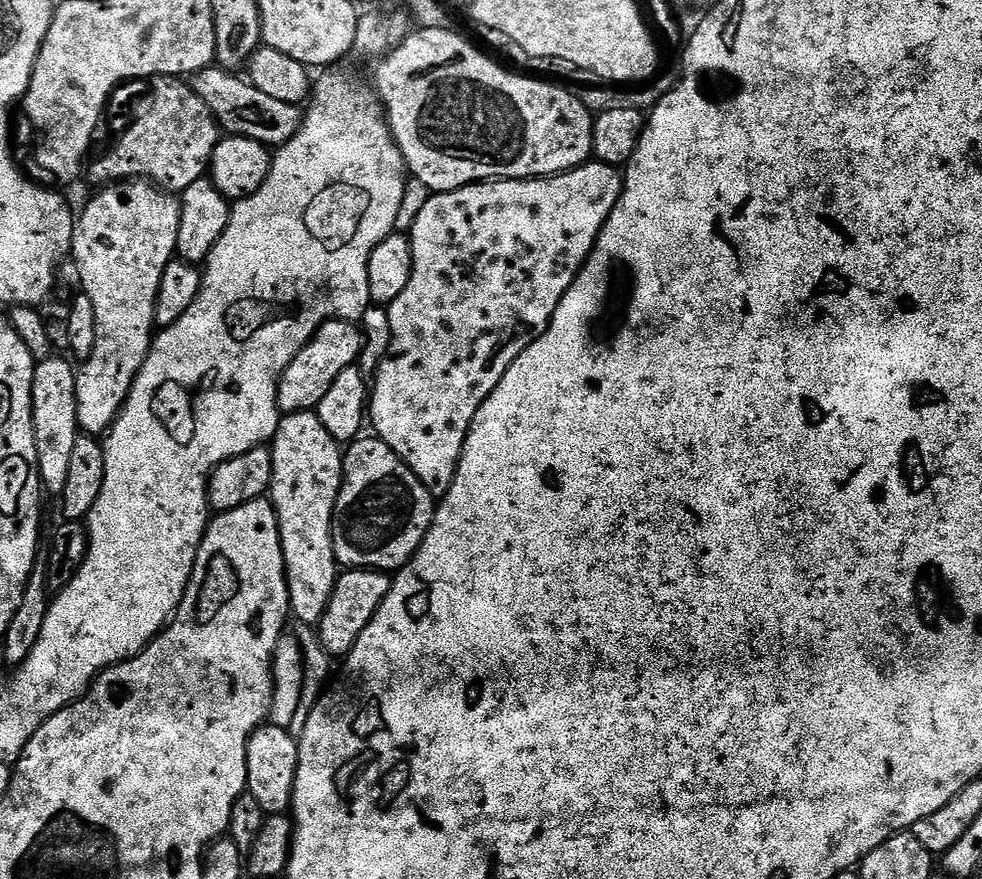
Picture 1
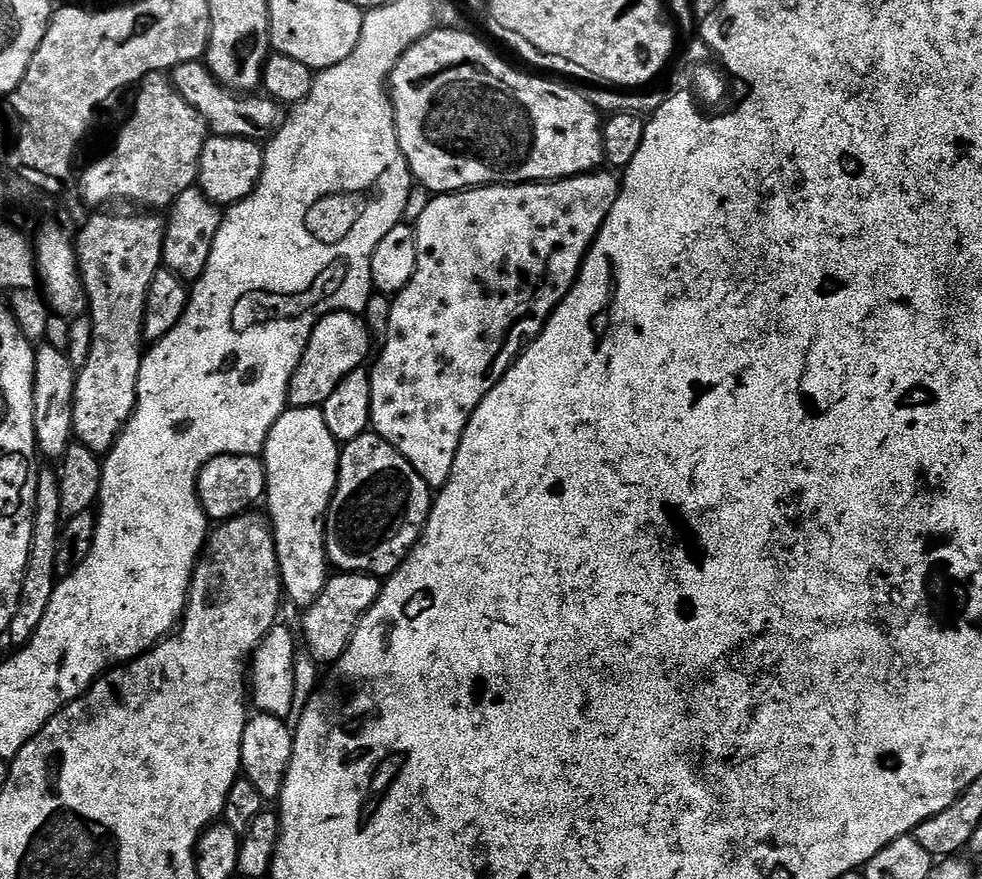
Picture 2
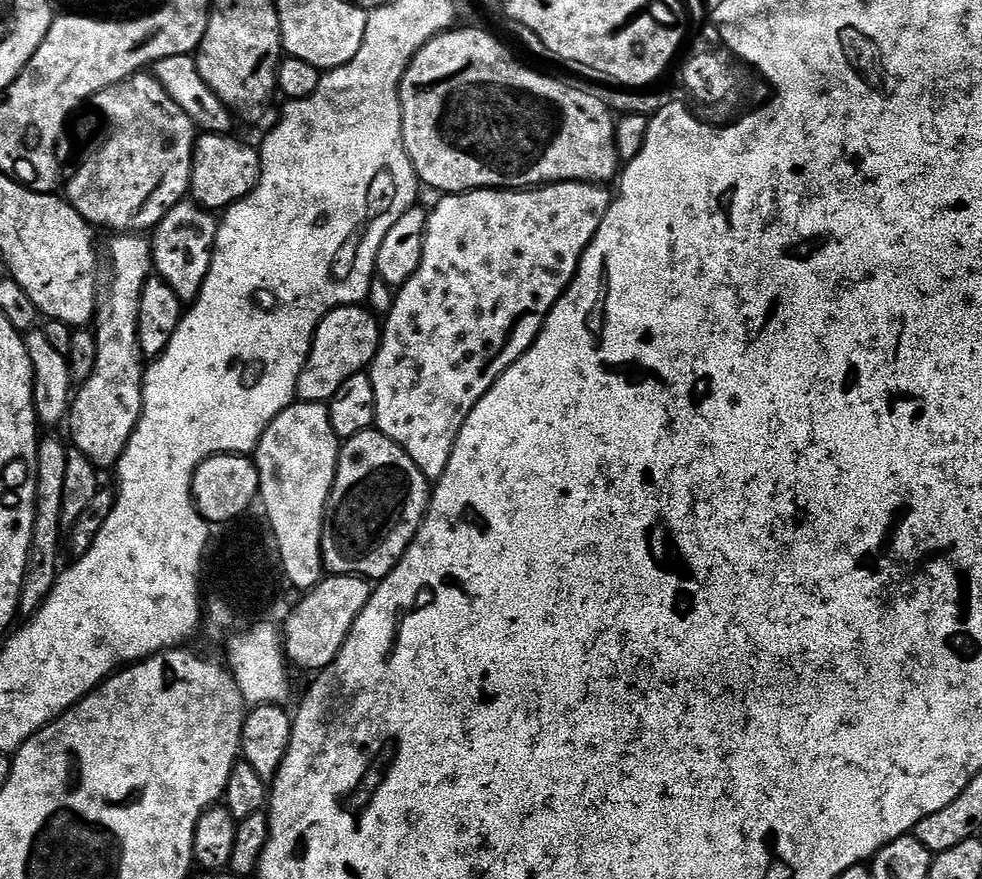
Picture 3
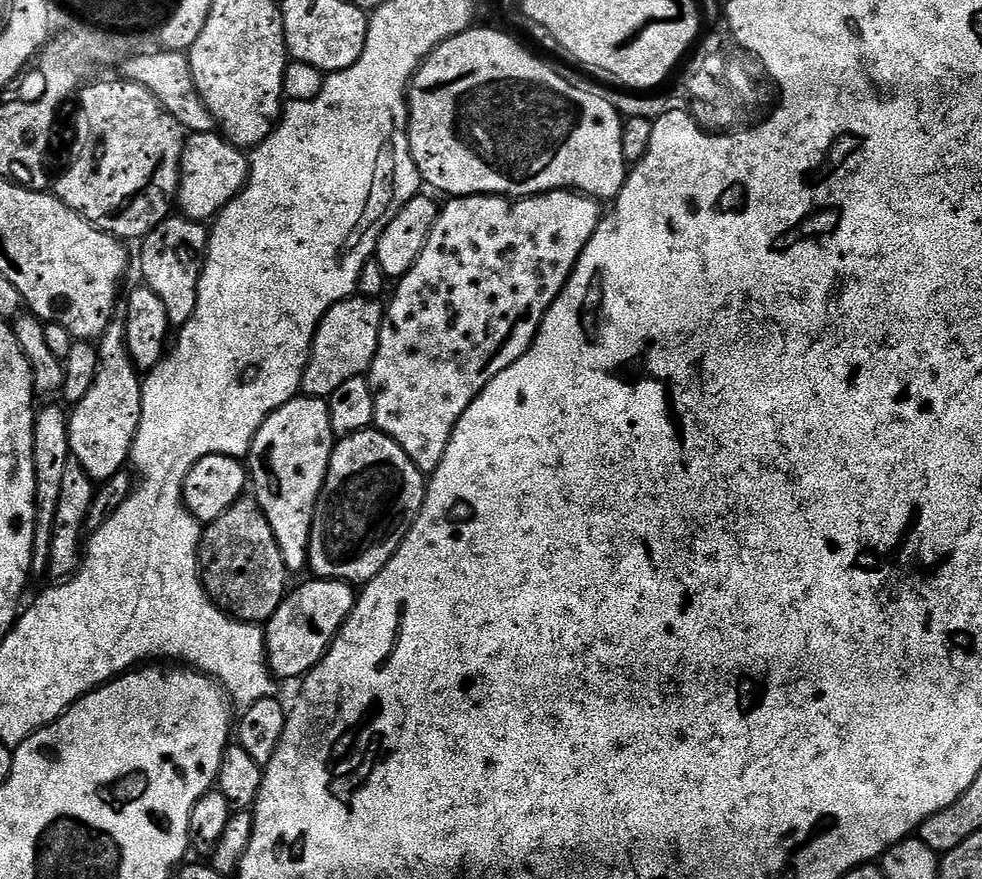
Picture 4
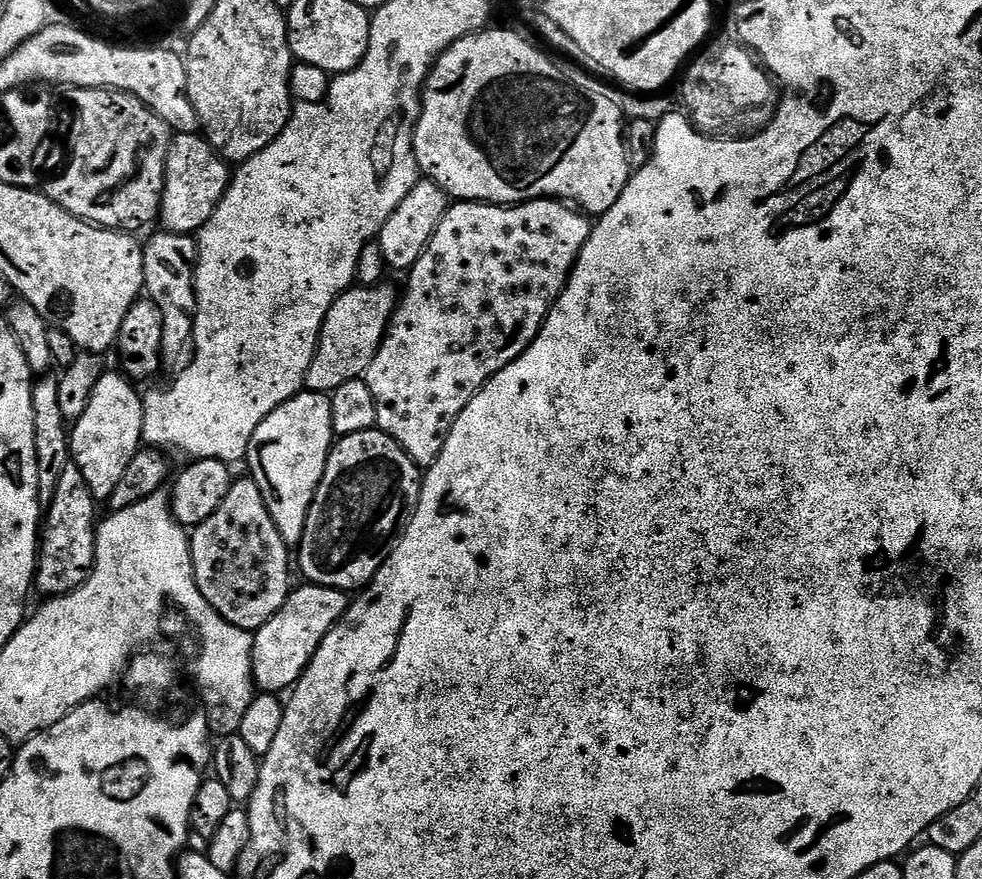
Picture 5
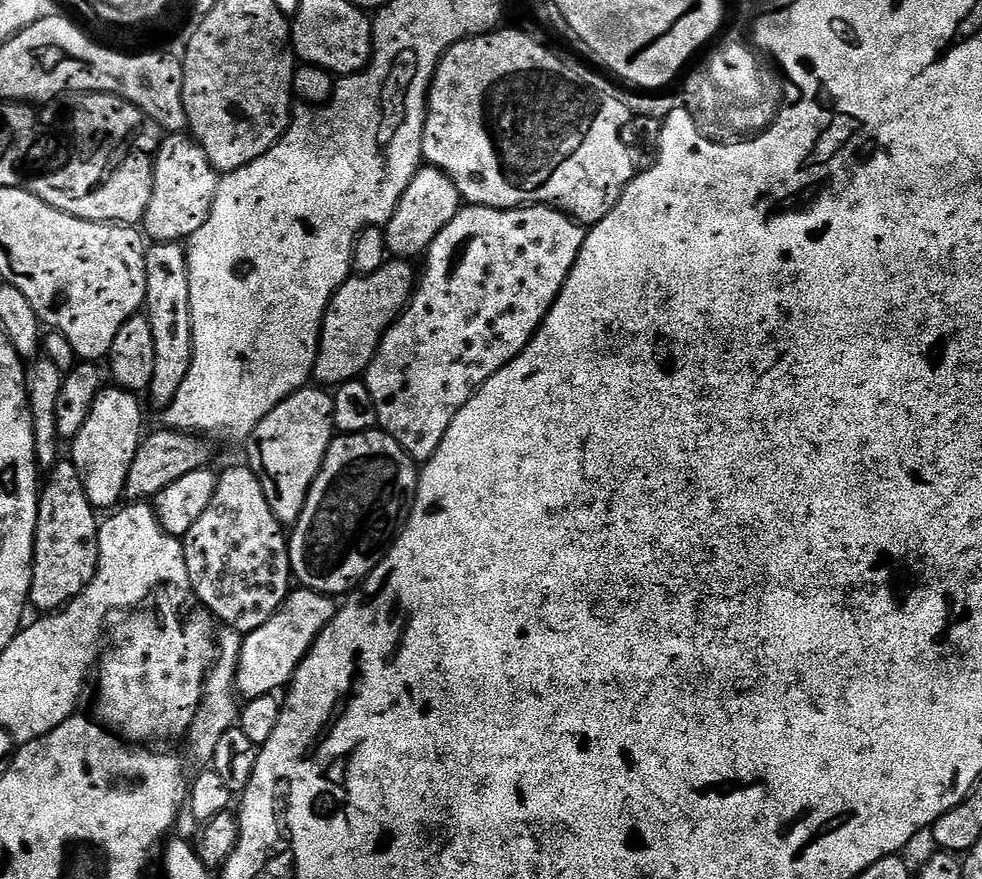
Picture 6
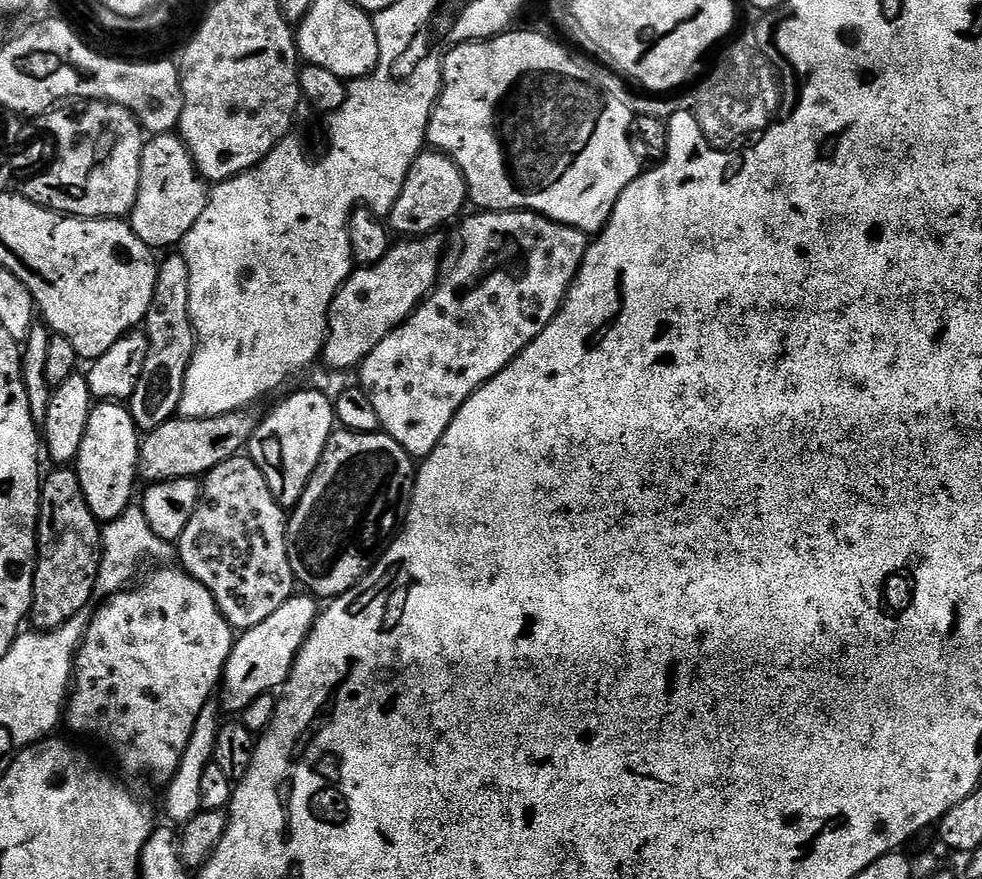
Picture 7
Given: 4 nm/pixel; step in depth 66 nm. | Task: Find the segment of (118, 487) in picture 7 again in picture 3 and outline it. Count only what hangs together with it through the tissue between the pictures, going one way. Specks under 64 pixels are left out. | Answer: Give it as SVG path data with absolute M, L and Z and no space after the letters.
M116 234L108 244L108 260L112 263L112 285L108 288L108 301L103 301L95 321L96 328L96 361L92 364L92 373L84 385L79 385L72 401L72 407L66 417L66 428L72 431L71 443L75 451L86 454L97 469L115 469L122 458L126 446L132 437L132 431L140 420L140 411L144 408L144 370L145 357L140 355L138 342L138 310L142 290L149 276L153 275L152 245L140 234Z

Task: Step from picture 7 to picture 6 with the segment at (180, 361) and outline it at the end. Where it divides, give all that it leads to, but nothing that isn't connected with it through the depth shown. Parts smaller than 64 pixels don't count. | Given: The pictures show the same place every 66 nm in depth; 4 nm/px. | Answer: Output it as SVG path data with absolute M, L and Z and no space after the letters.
M156 242L144 254L146 262L146 315L154 330L154 374L146 389L160 410L172 403L178 386L192 365L192 315L190 314L190 274L188 254L180 242Z

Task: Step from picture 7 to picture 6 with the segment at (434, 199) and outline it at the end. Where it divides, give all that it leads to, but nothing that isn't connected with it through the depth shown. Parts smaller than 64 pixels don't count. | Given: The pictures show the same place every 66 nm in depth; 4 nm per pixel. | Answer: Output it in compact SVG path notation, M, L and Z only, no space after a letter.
M422 166L402 194L394 214L383 225L389 253L396 258L423 257L434 238L438 238L438 234L442 234L448 223L460 213L461 207L460 191L450 177L437 168Z

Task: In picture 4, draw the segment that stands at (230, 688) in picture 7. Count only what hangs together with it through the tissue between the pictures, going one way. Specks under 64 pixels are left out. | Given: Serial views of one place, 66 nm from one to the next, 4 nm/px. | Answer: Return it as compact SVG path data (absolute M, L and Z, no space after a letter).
M308 578L305 584L300 584L295 588L296 585L285 595L284 601L278 606L278 610L266 624L270 667L277 681L280 682L296 679L296 681L299 681L311 672L313 666L327 654L334 638L340 633L340 628L351 614L353 606L356 605L358 595L357 589L353 585L342 580Z

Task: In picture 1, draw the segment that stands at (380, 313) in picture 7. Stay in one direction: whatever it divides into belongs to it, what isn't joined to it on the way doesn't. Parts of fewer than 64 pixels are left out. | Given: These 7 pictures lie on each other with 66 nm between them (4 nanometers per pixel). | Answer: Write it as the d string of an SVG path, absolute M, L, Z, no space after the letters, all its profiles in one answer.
M328 320L314 335L308 340L308 344L297 354L290 362L290 366L286 366L286 370L280 379L278 386L278 406L281 413L290 412L310 412L320 405L322 398L330 385L338 378L338 374L342 374L342 370L353 367L362 354L362 334L355 323L347 320Z

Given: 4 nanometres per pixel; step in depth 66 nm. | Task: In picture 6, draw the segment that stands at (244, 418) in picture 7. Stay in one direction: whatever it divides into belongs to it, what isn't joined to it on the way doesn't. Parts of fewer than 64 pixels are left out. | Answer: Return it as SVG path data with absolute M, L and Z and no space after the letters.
M167 426L161 429L161 432L149 431L141 439L138 450L134 454L134 462L130 462L130 474L126 474L125 501L151 501L159 492L166 490L170 482L178 482L178 478L186 478L186 474L194 474L194 470L207 468L213 463L212 448L203 435L177 432L175 428Z

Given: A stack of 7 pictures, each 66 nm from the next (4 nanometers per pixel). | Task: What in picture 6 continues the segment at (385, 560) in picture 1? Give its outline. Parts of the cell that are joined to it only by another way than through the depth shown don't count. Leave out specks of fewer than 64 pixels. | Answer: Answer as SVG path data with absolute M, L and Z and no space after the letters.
M387 432L337 435L310 486L302 514L290 528L288 553L293 577L323 596L340 598L355 592L404 529L416 498L417 479L412 457Z

